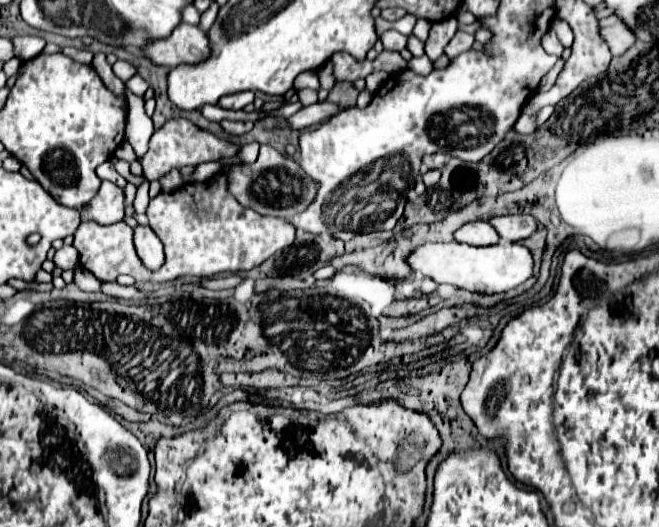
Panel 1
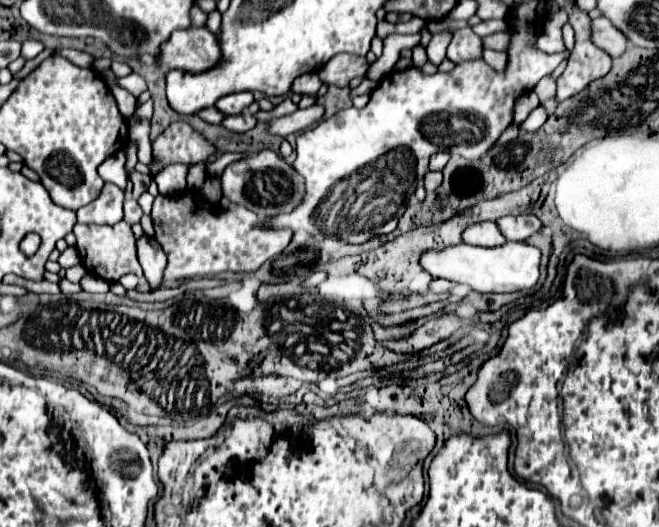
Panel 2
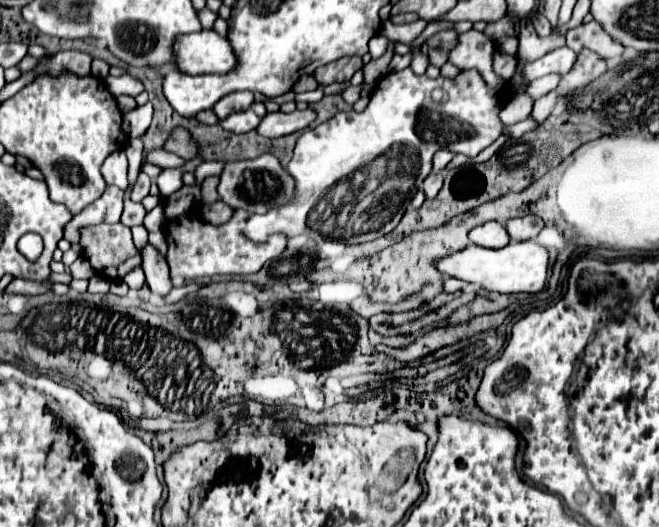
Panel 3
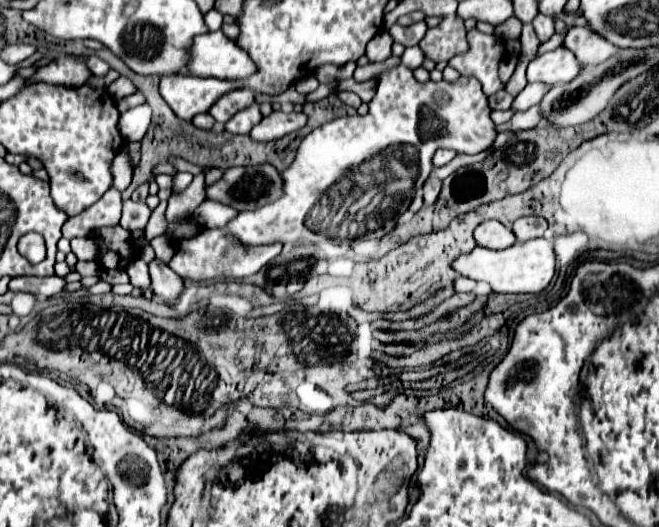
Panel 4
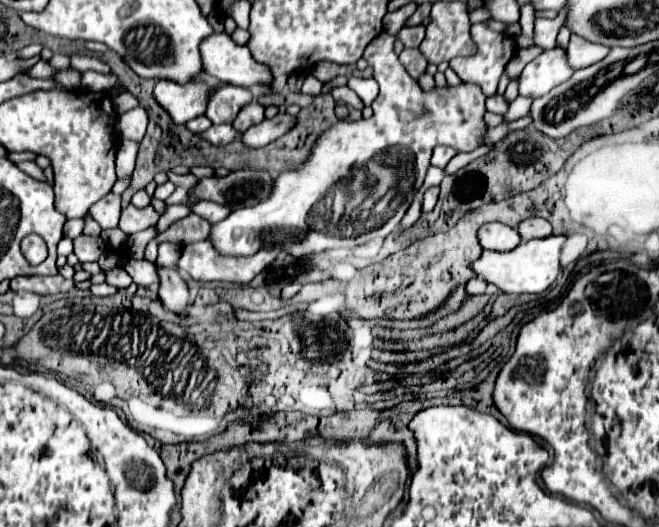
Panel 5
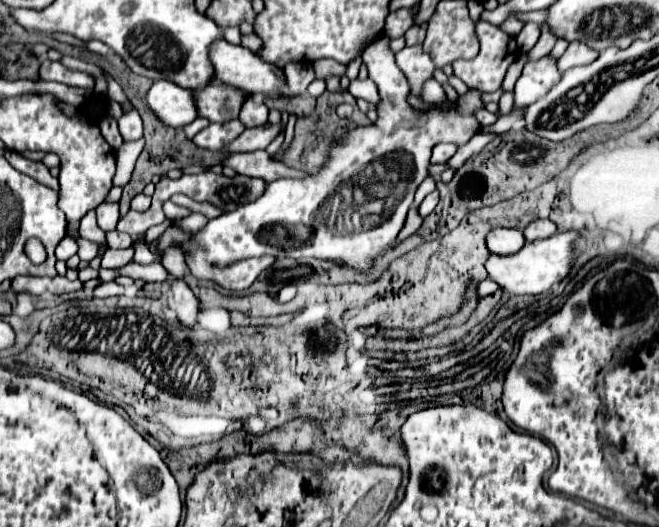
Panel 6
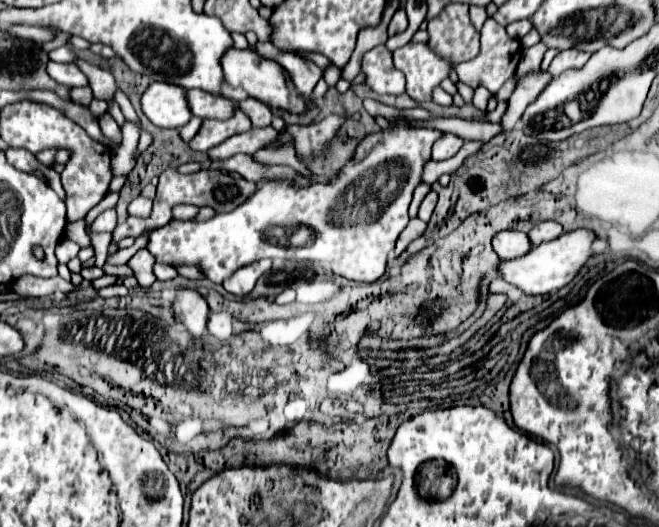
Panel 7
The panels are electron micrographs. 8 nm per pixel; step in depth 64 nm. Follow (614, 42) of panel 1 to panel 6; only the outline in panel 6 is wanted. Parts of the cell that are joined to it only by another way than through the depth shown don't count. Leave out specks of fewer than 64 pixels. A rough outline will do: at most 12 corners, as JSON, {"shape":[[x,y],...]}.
{"shape":[[572,42],[558,60],[560,70],[590,64],[598,50]]}

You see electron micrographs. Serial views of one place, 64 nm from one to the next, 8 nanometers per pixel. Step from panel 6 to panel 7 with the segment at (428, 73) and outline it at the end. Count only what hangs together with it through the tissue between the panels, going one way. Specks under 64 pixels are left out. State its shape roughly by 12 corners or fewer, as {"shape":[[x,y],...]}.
{"shape":[[408,42],[394,52],[406,92],[430,100],[448,78],[450,64],[426,44]]}

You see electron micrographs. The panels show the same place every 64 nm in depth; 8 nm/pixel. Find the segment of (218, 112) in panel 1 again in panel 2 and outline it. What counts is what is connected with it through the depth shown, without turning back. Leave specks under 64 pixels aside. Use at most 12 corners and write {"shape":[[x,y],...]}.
{"shape":[[214,106],[200,110],[198,116],[206,122],[220,124],[224,120]]}

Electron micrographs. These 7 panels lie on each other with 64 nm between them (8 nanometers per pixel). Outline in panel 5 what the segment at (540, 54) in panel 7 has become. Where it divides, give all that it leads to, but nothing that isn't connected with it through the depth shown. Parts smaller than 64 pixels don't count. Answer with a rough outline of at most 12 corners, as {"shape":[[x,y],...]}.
{"shape":[[567,7],[554,20],[536,18],[534,42],[544,50],[556,46]]}

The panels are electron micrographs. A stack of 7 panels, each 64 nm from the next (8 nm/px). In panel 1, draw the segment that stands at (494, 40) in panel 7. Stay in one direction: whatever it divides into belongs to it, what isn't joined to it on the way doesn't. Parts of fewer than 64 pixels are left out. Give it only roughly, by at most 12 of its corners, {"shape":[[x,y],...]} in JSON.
{"shape":[[456,32],[444,48],[448,58],[456,58],[460,52],[470,50],[474,36]]}

